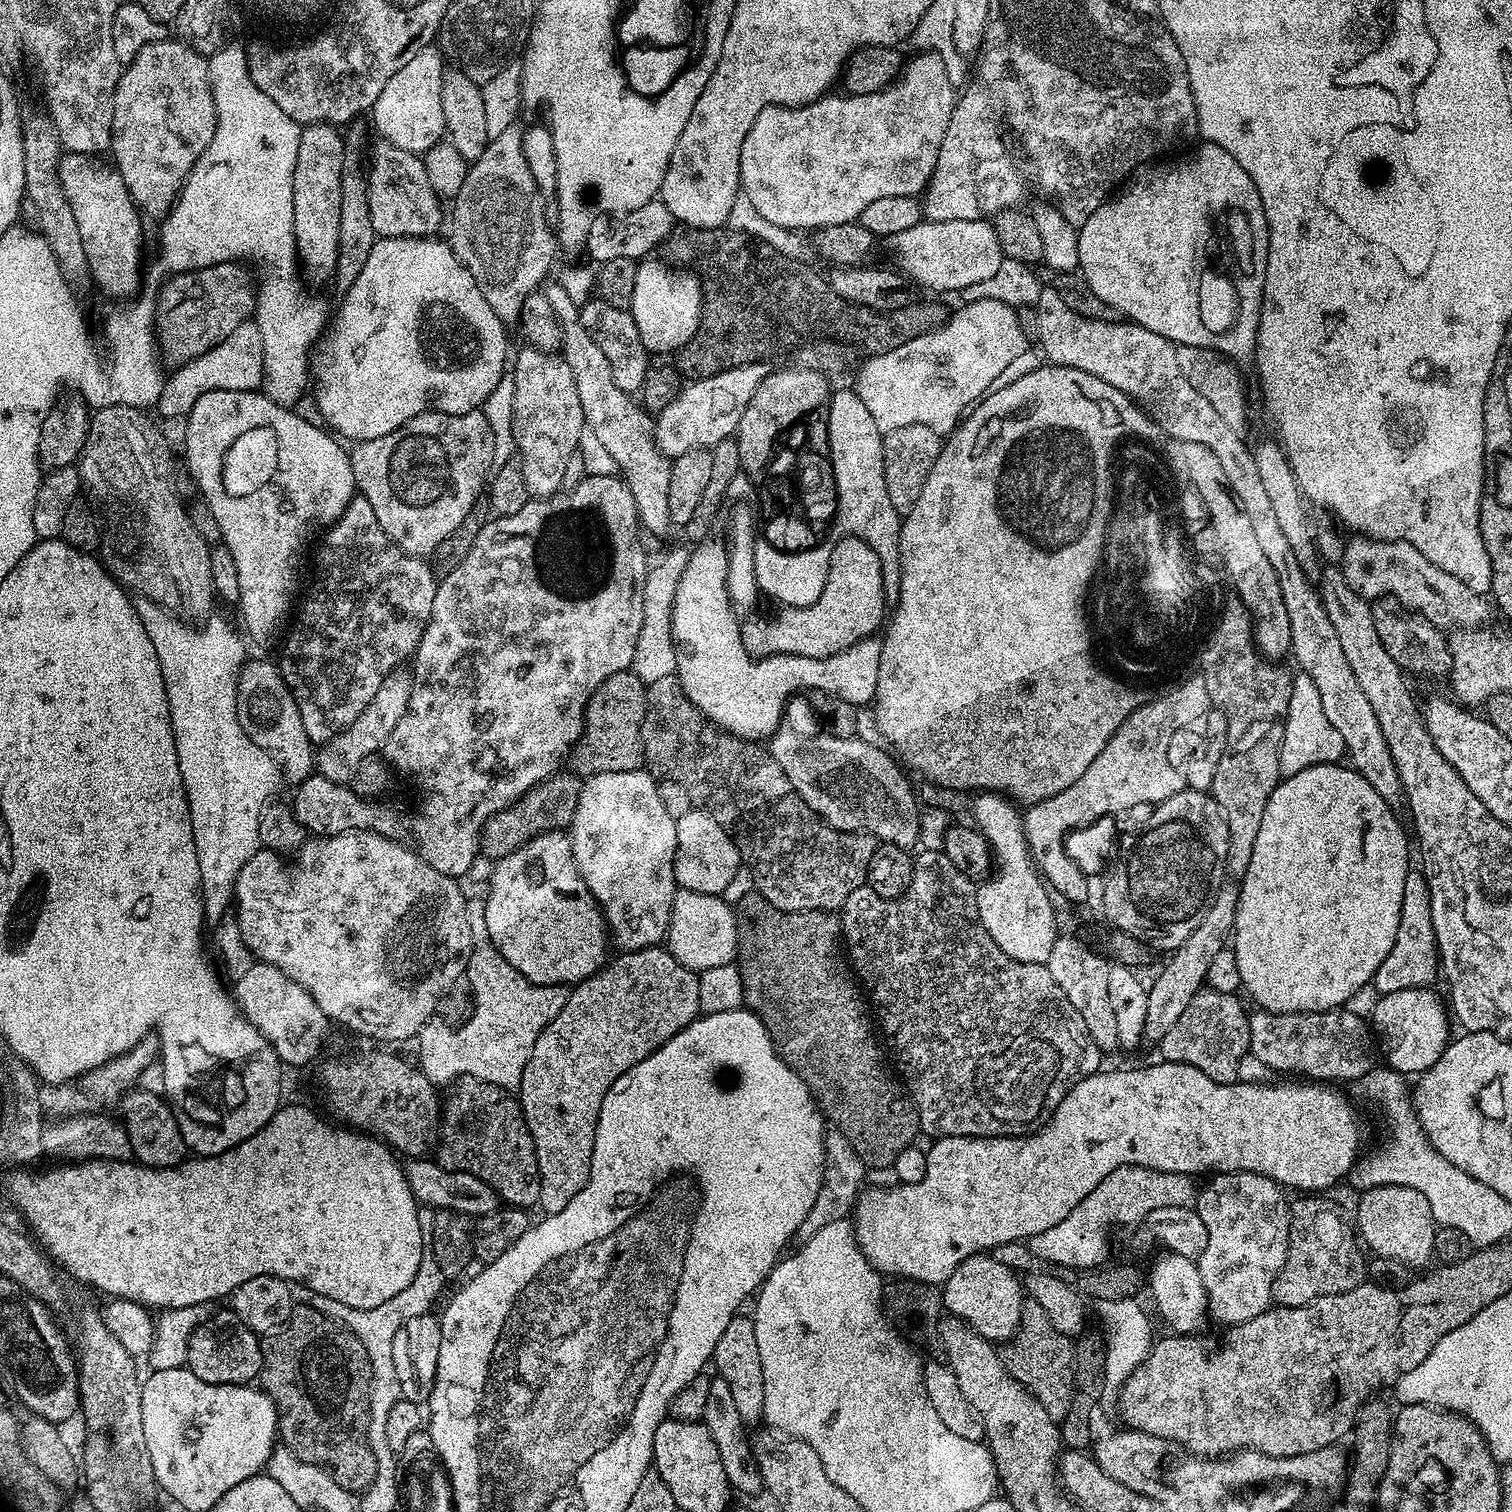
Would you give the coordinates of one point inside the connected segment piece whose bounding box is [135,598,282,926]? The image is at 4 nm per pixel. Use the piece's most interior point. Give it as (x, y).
(229, 781)

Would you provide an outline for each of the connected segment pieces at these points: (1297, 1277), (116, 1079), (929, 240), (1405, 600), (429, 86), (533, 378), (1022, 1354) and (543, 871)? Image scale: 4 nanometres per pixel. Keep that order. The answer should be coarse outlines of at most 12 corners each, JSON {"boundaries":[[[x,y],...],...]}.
{"boundaries":[[[1327,1195],[1290,1204],[1282,1308],[1366,1280],[1349,1217]],[[148,1033],[130,1050],[64,1084],[41,1083],[45,1115],[99,1115],[160,1057]],[[924,220],[891,236],[932,294],[986,282],[1006,258],[988,220]],[[1359,534],[1342,571],[1441,630],[1489,623],[1487,595],[1410,542]],[[439,47],[418,50],[378,94],[371,127],[398,150],[445,139]],[[515,353],[512,433],[529,497],[564,488],[585,425],[563,355]],[[1025,1299],[1006,1370],[1060,1422],[1074,1344]],[[567,831],[491,865],[492,945],[530,982],[609,959]]]}

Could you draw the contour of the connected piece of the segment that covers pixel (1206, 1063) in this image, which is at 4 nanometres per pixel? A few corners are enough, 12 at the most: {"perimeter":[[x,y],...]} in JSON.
{"perimeter":[[1205,986],[1158,1042],[1169,1064],[1231,1084],[1249,1055],[1239,995]]}

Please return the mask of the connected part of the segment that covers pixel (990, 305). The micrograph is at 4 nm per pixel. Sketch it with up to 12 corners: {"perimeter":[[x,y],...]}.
{"perimeter":[[961,303],[863,361],[880,432],[947,437],[1026,350],[1017,309]]}

